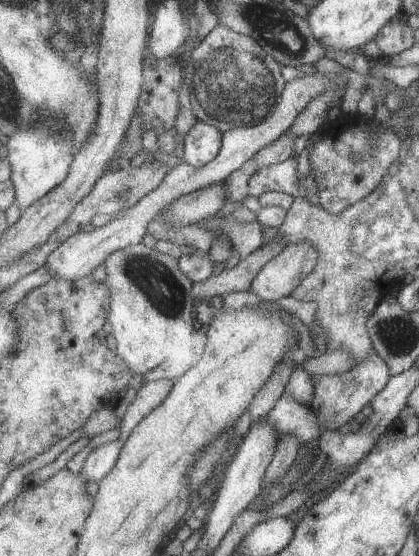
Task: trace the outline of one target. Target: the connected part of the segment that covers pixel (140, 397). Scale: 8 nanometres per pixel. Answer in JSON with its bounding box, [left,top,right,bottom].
[117,379,173,446]

